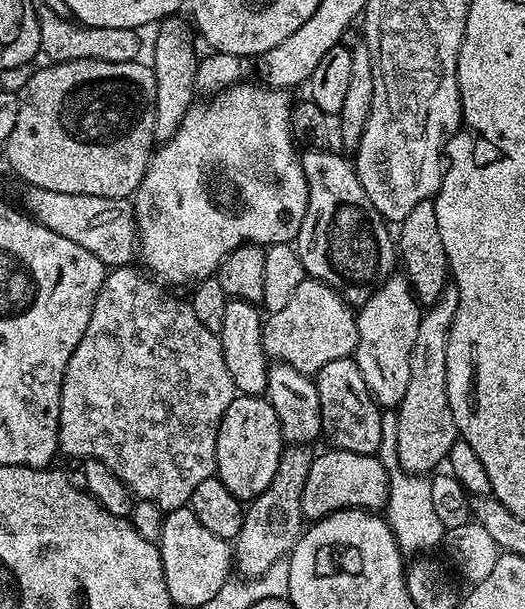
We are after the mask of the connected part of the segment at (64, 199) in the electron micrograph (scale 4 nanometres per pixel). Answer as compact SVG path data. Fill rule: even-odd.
M27 187L22 200L26 203L25 211L48 230L60 234L60 238L68 238L68 242L76 242L76 246L84 246L88 254L96 254L100 262L111 269L121 268L135 259L138 246L138 221L134 219L134 209L129 199L104 198L92 194L60 194L56 190Z

